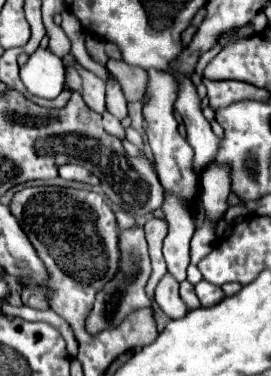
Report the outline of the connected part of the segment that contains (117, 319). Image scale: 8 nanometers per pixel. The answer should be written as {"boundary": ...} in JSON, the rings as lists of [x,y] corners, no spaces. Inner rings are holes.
{"boundary":[[[132,226],[128,230],[120,230],[118,236],[118,250],[120,250],[120,262],[118,262],[118,272],[116,276],[96,294],[94,306],[86,318],[86,330],[94,336],[100,334],[102,330],[116,328],[124,322],[124,318],[140,308],[148,308],[152,302],[148,300],[144,288],[146,282],[152,274],[150,266],[150,256],[148,256],[148,244],[144,238],[144,228],[142,226]]]}

